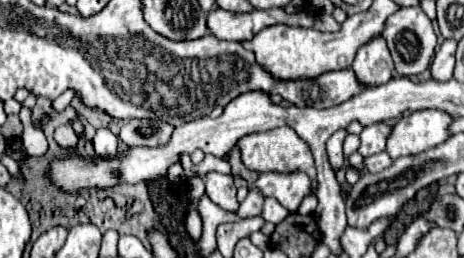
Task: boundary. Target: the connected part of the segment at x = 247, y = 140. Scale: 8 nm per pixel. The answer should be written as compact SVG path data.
M274 128L268 132L258 132L258 134L248 134L242 136L236 142L236 148L240 150L240 158L242 164L248 170L256 170L260 174L266 172L282 172L282 174L290 174L290 172L306 172L312 180L312 194L318 188L318 180L316 180L316 166L314 166L314 156L310 152L310 146L292 130L292 128Z

